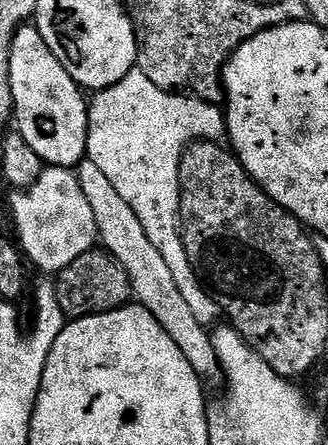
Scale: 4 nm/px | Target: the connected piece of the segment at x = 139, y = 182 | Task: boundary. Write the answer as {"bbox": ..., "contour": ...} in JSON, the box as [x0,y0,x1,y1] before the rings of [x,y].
{"bbox":[86,68,227,327],"contour":[[[138,68],[130,70],[121,81],[104,90],[98,91],[90,99],[88,112],[88,128],[92,137],[87,146],[86,157],[105,172],[106,179],[117,188],[117,193],[133,208],[138,220],[145,228],[149,241],[161,252],[162,259],[174,277],[178,291],[190,305],[191,311],[203,326],[214,327],[220,321],[219,305],[211,299],[211,293],[203,287],[203,281],[189,264],[189,256],[185,252],[185,244],[179,235],[179,165],[183,153],[192,142],[219,142],[227,133],[227,115],[222,105],[193,98],[190,94],[181,94],[157,88],[149,76],[145,76]]]}

